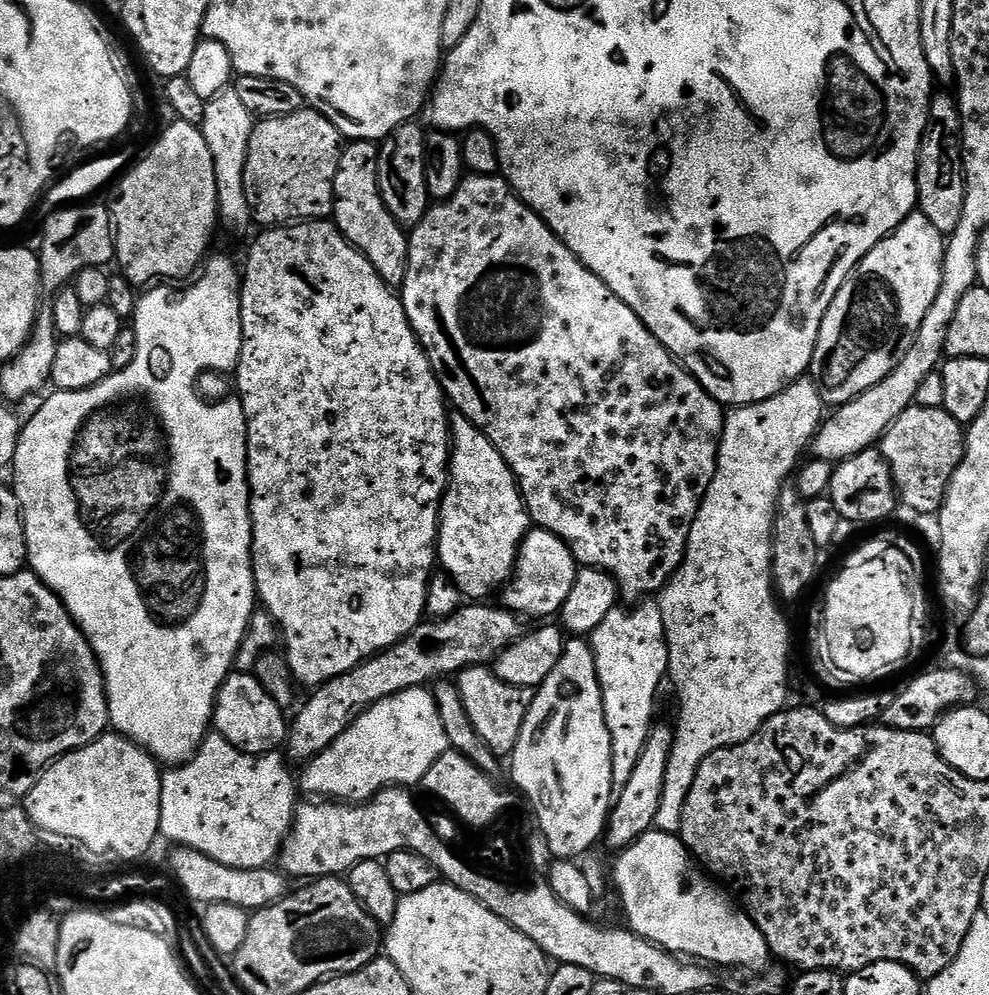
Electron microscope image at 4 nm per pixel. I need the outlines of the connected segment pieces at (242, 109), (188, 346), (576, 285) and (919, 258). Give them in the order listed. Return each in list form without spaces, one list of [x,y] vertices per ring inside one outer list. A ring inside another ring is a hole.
[[[229,86],[221,96],[207,101],[202,131],[206,138],[206,146],[210,146],[210,154],[214,158],[214,178],[220,207],[218,216],[223,223],[225,220],[232,228],[244,228],[247,224],[253,223],[244,185],[246,154],[253,127],[254,117],[250,114],[250,110],[246,110],[246,105],[238,99],[235,87]]]
[[[214,256],[203,265],[202,271],[195,277],[195,280],[197,279],[196,284],[189,283],[187,286],[184,286],[189,286],[189,288],[184,288],[179,292],[176,289],[179,287],[176,286],[152,286],[145,291],[149,291],[145,296],[143,293],[137,299],[136,315],[134,317],[134,327],[137,334],[137,356],[134,358],[134,362],[130,363],[130,366],[127,366],[125,369],[112,371],[102,382],[98,382],[98,386],[90,386],[90,390],[78,390],[77,392],[53,391],[51,393],[52,397],[29,420],[26,420],[26,423],[21,427],[18,450],[14,454],[10,465],[10,473],[12,472],[13,480],[11,483],[14,485],[14,491],[20,503],[20,514],[24,518],[24,537],[28,547],[27,567],[35,572],[38,578],[42,578],[42,582],[46,586],[50,586],[54,590],[54,594],[58,594],[58,598],[64,603],[68,613],[76,619],[77,626],[84,632],[84,637],[88,639],[90,646],[95,650],[96,657],[100,663],[100,669],[104,675],[104,689],[108,699],[108,719],[111,727],[119,735],[125,736],[127,740],[133,740],[139,748],[145,748],[157,762],[164,766],[179,766],[186,763],[200,749],[200,744],[204,741],[204,737],[209,735],[210,725],[212,724],[212,712],[216,708],[216,695],[224,684],[224,679],[233,671],[236,662],[236,651],[240,649],[240,643],[244,641],[244,636],[249,632],[250,625],[253,623],[253,621],[251,622],[252,611],[258,608],[256,583],[252,573],[252,511],[248,501],[250,495],[248,491],[248,423],[246,422],[244,407],[239,398],[220,400],[217,404],[207,404],[192,389],[196,384],[196,379],[200,376],[200,372],[231,373],[235,369],[236,363],[240,360],[240,351],[242,350],[242,338],[244,337],[242,334],[242,318],[240,317],[242,276],[238,271],[238,264],[236,268],[235,262],[230,257]]]
[[[465,175],[464,179],[460,181],[458,190],[454,190],[454,194],[451,198],[449,198],[449,200],[441,200],[433,203],[431,207],[429,207],[428,213],[422,218],[422,222],[418,222],[416,227],[411,229],[408,238],[408,269],[406,270],[406,278],[404,279],[402,299],[404,309],[406,310],[406,318],[414,330],[417,342],[424,348],[426,358],[430,362],[430,366],[434,370],[438,382],[444,388],[445,397],[450,401],[451,407],[467,420],[472,420],[474,426],[481,428],[490,438],[490,442],[494,442],[494,446],[500,451],[505,462],[512,467],[512,472],[516,476],[516,485],[520,488],[520,496],[524,499],[524,507],[528,509],[529,521],[531,521],[535,527],[550,530],[558,538],[562,538],[567,542],[570,546],[570,550],[574,554],[577,565],[609,572],[609,574],[616,579],[616,585],[620,588],[620,595],[625,601],[628,599],[632,600],[628,602],[640,602],[645,598],[655,597],[660,589],[667,584],[669,578],[680,569],[680,563],[684,561],[686,546],[690,538],[690,526],[694,526],[694,518],[700,509],[700,502],[703,500],[706,490],[710,486],[710,482],[716,473],[716,455],[720,449],[720,436],[724,433],[725,409],[694,377],[692,377],[688,369],[685,368],[676,357],[666,351],[662,346],[662,342],[658,342],[658,338],[654,338],[654,334],[641,322],[638,318],[638,314],[634,314],[634,310],[630,310],[630,306],[626,306],[626,302],[622,302],[622,298],[618,298],[614,295],[610,290],[610,286],[606,286],[606,282],[602,282],[602,278],[598,278],[590,271],[588,267],[565,246],[564,242],[553,234],[550,230],[550,226],[546,226],[546,222],[542,217],[538,214],[534,214],[534,210],[530,210],[530,206],[526,206],[520,201],[520,197],[512,191],[512,188],[508,185],[508,181],[504,179],[503,175]]]
[[[914,210],[852,271],[822,318],[812,355],[810,372],[825,405],[839,406],[858,398],[870,390],[870,386],[878,386],[878,382],[890,376],[894,366],[906,358],[906,350],[914,346],[914,338],[918,334],[918,326],[922,326],[922,318],[926,318],[926,310],[930,310],[930,306],[934,306],[934,298],[938,298],[945,247],[945,233],[939,232],[926,214]]]

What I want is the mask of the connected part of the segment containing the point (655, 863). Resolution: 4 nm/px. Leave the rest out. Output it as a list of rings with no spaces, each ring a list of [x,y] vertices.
[[[659,830],[647,832],[617,856],[620,857],[612,868],[612,880],[620,895],[624,916],[628,919],[627,927],[637,936],[665,948],[667,952],[675,952],[681,957],[691,958],[708,966],[721,964],[724,968],[749,968],[756,974],[763,973],[769,967],[770,953],[762,930],[758,930],[743,907],[707,871],[698,867],[697,861],[688,847],[680,841],[679,835]]]

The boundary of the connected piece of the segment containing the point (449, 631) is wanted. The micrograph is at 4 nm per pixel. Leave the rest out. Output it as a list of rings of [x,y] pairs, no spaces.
[[[468,602],[444,620],[432,618],[421,622],[393,648],[365,660],[346,674],[334,677],[329,684],[320,685],[309,695],[312,697],[305,702],[304,709],[296,717],[291,717],[286,741],[287,759],[313,760],[359,720],[370,706],[394,694],[431,685],[441,678],[455,677],[466,668],[491,665],[525,635],[524,624],[525,621],[509,608],[495,608],[492,602]]]

